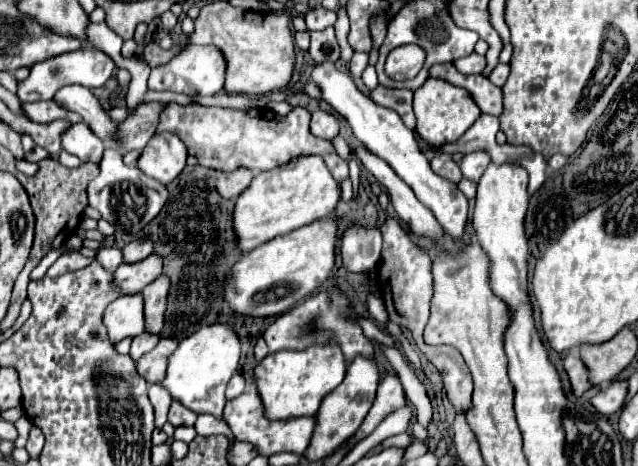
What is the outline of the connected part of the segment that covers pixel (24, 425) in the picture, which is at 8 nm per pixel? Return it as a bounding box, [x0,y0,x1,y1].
[16,417,32,447]

